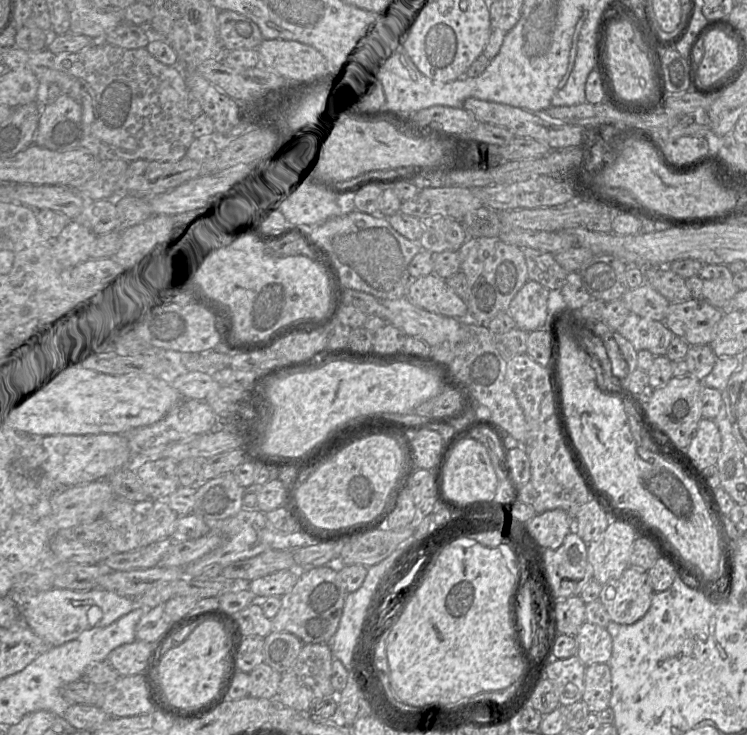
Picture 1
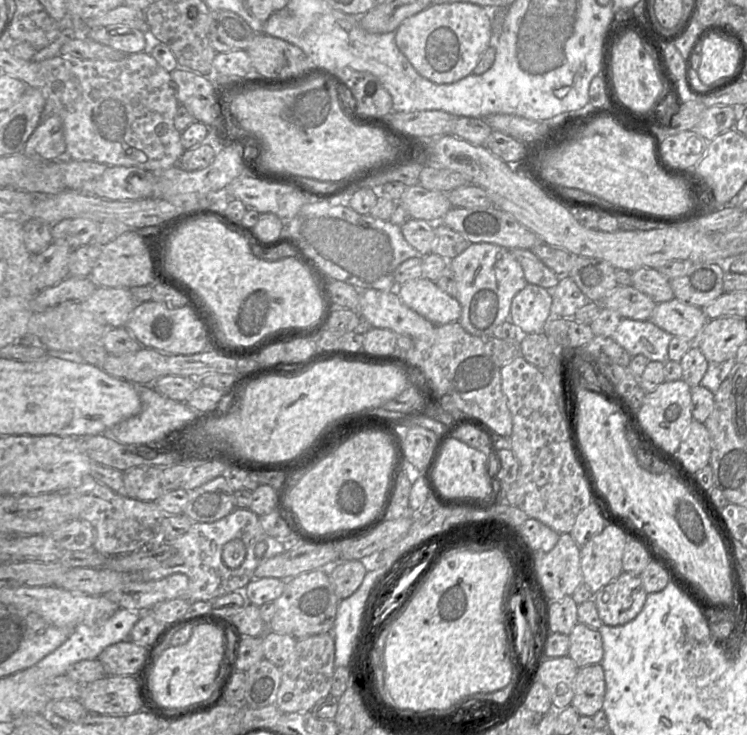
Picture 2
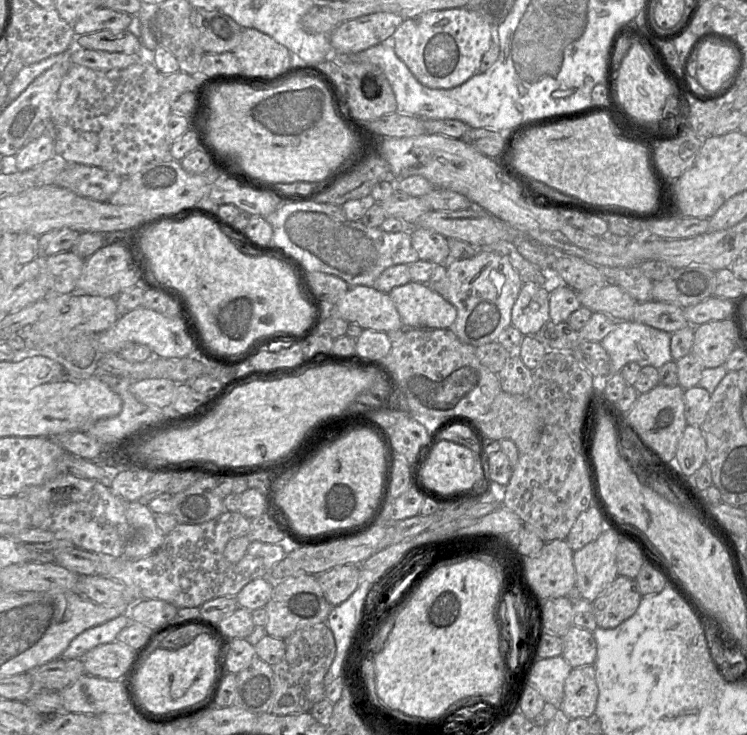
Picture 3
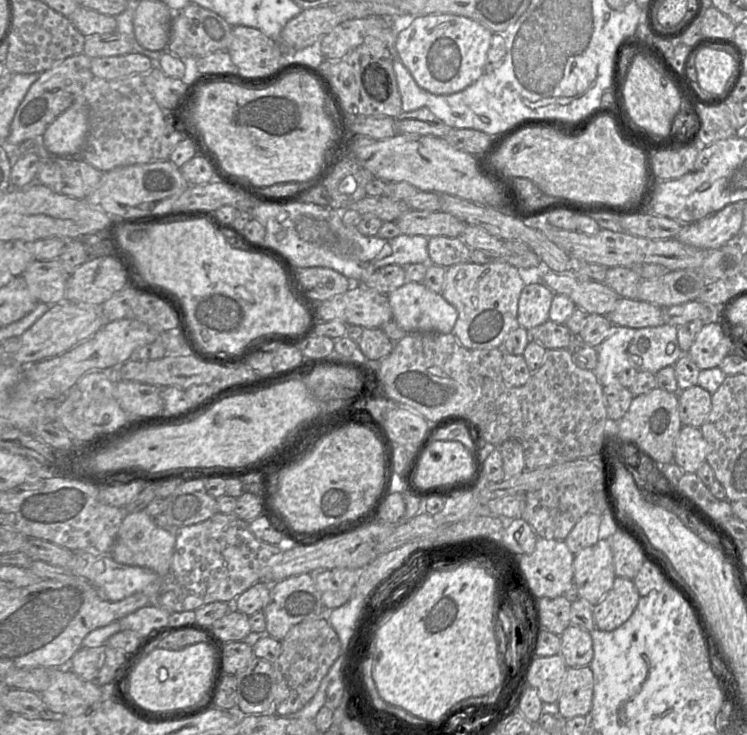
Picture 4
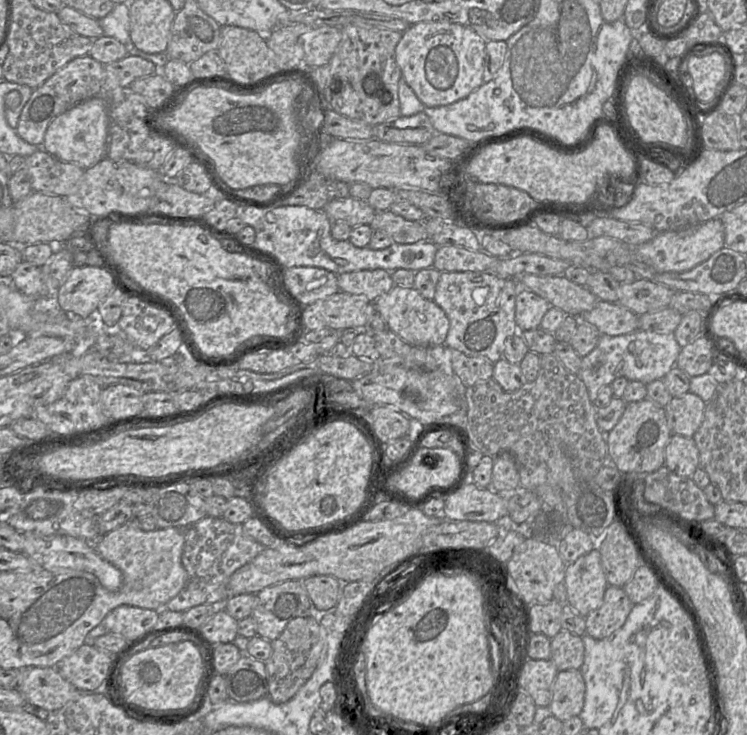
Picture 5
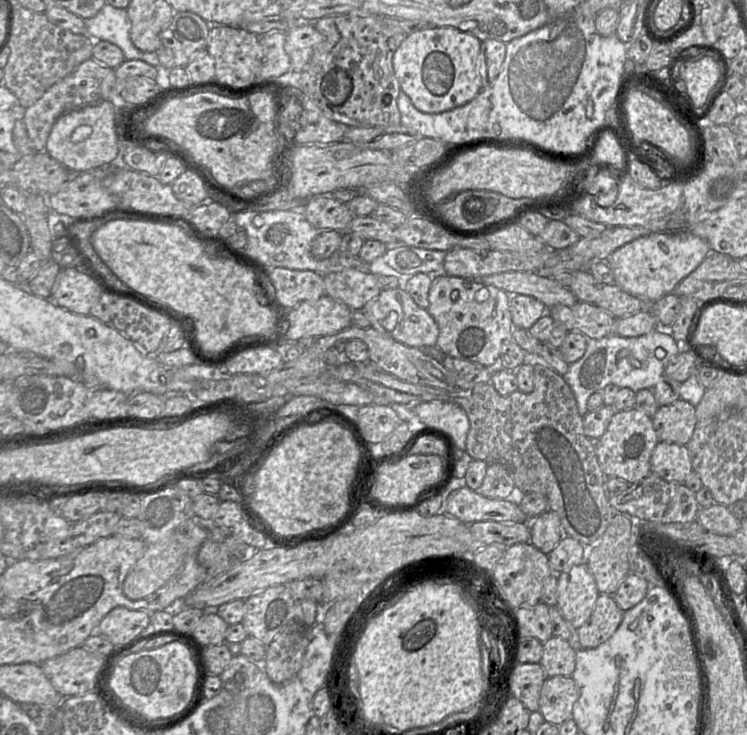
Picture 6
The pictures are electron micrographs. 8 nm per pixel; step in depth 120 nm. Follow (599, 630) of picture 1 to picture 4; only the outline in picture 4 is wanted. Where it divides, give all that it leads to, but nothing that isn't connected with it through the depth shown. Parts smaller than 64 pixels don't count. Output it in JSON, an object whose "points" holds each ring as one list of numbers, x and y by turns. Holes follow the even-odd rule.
{"points":[[570,625,560,635,560,640,560,655,568,668,590,665,593,659,593,643,590,632]]}

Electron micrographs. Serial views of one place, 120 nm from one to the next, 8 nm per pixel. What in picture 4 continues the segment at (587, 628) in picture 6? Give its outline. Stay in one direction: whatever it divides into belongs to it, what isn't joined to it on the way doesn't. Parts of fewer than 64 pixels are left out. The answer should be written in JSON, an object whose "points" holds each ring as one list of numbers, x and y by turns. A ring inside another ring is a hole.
{"points":[[616,577,611,589,592,607,595,628,607,632,617,629,630,618,639,599,633,580]]}

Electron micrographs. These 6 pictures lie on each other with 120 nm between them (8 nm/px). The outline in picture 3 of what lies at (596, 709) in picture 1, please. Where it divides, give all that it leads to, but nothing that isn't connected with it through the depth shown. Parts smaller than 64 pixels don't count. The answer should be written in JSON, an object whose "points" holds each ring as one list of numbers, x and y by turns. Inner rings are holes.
{"points":[[594,666,574,668,565,681,560,710,569,719,589,718,595,712,598,695]]}

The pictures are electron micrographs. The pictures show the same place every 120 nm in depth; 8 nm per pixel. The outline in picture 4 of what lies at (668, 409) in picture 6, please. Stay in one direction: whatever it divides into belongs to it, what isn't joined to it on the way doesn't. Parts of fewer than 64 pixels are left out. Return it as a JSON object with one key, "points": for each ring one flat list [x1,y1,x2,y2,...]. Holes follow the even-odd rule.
{"points":[[697,385,679,391,677,394,682,426,700,428,711,410,711,395]]}

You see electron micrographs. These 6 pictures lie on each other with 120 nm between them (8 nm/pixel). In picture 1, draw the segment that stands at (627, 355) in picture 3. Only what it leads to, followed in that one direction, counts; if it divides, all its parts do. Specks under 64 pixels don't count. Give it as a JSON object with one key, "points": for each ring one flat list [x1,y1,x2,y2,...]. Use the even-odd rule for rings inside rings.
{"points":[[629,313,617,331,633,345,637,352,648,350,654,356,666,355,668,346,675,336,664,322,634,313]]}

